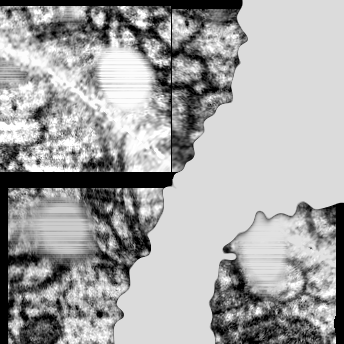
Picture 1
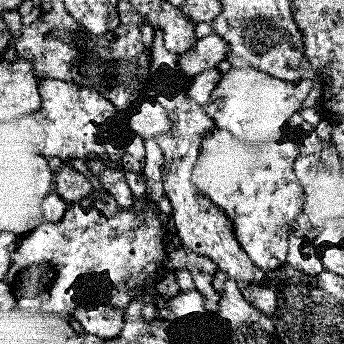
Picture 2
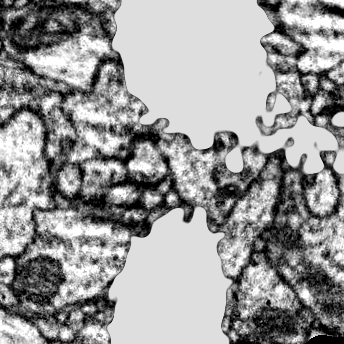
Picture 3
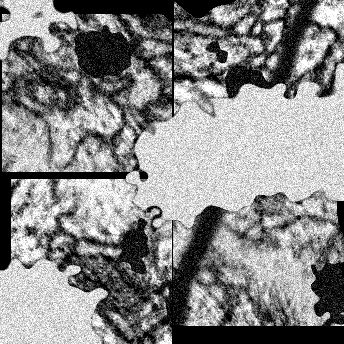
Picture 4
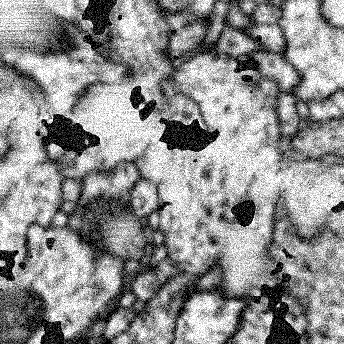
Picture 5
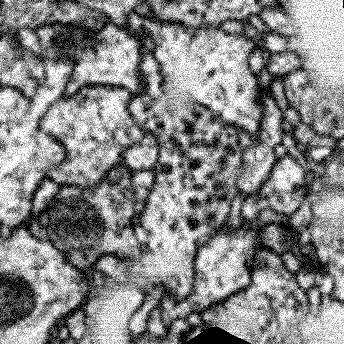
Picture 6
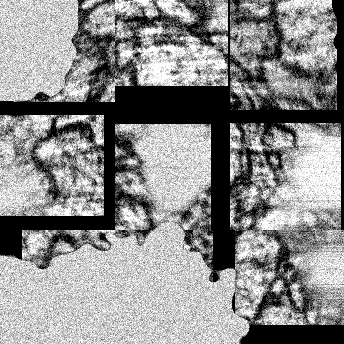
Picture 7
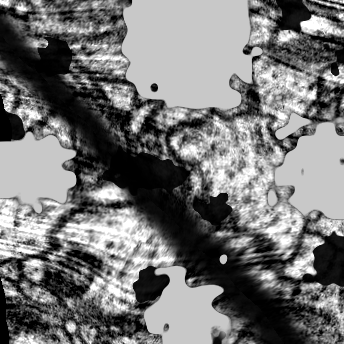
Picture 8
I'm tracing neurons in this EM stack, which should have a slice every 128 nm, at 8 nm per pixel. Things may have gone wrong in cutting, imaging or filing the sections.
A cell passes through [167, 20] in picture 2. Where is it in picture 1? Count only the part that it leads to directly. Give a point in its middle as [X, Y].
[158, 55]

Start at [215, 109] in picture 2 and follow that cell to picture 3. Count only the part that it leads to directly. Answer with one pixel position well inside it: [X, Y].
[331, 38]

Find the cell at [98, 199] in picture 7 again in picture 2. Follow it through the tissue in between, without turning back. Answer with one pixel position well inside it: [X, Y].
[75, 121]

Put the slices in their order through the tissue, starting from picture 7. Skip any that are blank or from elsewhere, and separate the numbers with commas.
7, 6, 4, 5, 3, 8, 1, 2

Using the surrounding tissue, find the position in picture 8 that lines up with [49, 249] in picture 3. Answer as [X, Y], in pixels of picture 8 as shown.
[81, 250]

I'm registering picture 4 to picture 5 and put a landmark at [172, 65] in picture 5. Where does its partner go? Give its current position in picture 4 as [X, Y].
[159, 113]

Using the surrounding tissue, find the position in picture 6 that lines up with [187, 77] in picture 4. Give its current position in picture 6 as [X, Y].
[177, 30]

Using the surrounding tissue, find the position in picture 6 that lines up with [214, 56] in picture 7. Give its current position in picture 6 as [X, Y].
[227, 38]

